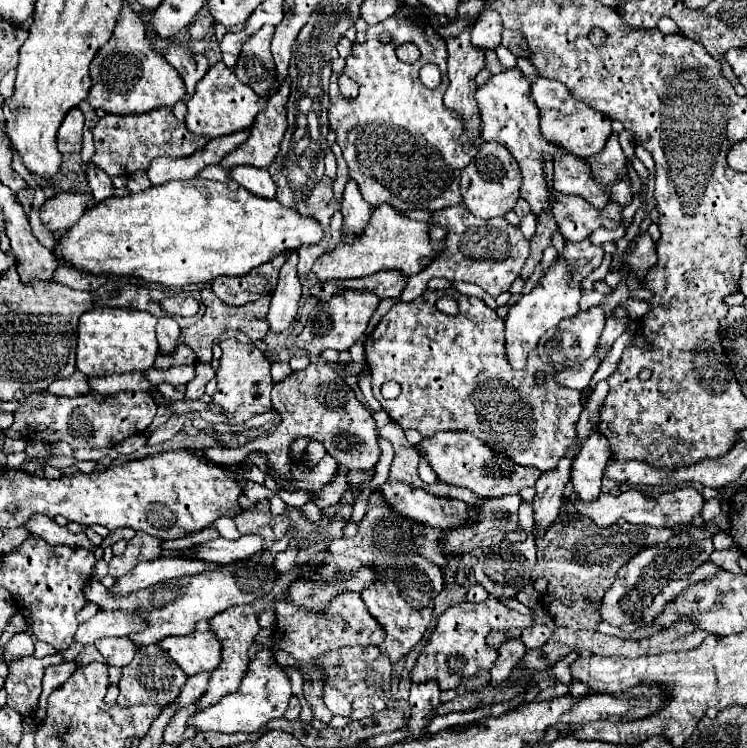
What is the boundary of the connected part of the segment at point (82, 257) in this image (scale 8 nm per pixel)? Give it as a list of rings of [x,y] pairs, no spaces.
[[[204,178],[172,180],[160,186],[150,186],[144,192],[122,198],[108,198],[84,212],[84,216],[68,228],[56,242],[54,254],[80,272],[96,276],[134,276],[162,286],[186,286],[210,282],[218,276],[246,276],[252,268],[270,262],[274,256],[288,250],[298,250],[302,244],[316,244],[322,238],[322,228],[316,220],[302,216],[294,208],[284,208],[278,200],[254,196],[236,180],[214,182]]]

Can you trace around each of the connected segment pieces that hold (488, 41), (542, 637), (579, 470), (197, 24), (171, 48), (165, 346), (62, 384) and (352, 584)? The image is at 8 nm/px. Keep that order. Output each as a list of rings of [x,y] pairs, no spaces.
[[[486,6],[474,28],[472,28],[472,44],[478,44],[478,48],[496,48],[500,44],[500,34],[502,34],[502,20],[500,14],[496,10],[492,10],[492,6]]]
[[[534,622],[530,628],[522,630],[522,636],[520,638],[526,644],[526,648],[532,650],[532,648],[540,648],[550,638],[550,634],[552,634],[552,630],[546,624],[536,624]]]
[[[594,432],[588,440],[582,442],[580,452],[572,464],[572,486],[576,494],[584,502],[596,500],[600,496],[602,476],[604,476],[604,464],[610,458],[610,444],[606,436],[600,432]]]
[[[198,18],[190,24],[190,38],[192,40],[202,40],[212,24],[212,18]]]
[[[168,44],[164,48],[164,58],[176,68],[180,78],[184,80],[186,94],[182,98],[182,104],[188,104],[194,86],[198,84],[198,80],[202,80],[202,76],[210,68],[208,58],[204,54],[194,54],[188,44]]]
[[[162,316],[158,318],[156,324],[156,336],[158,336],[158,344],[160,344],[160,352],[162,354],[172,354],[176,344],[178,344],[178,336],[180,336],[180,326],[172,316]]]
[[[74,372],[72,378],[56,380],[46,388],[48,394],[64,394],[64,396],[82,396],[84,392],[90,394],[90,386],[86,384],[86,376],[82,372]]]
[[[328,552],[328,560],[320,566],[316,580],[292,582],[292,600],[306,608],[324,608],[324,604],[328,604],[336,592],[360,592],[368,580],[376,580],[376,570],[372,564],[348,560],[348,556],[336,556]]]

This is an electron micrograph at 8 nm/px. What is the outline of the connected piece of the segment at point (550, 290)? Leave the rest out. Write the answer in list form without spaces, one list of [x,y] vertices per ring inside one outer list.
[[[582,240],[580,244],[566,242],[564,252],[544,274],[540,284],[510,308],[506,316],[506,358],[514,370],[522,370],[526,366],[528,352],[536,350],[538,340],[546,334],[546,330],[558,326],[560,320],[578,314],[580,282],[594,268],[600,266],[602,258],[604,258],[604,250],[600,246],[592,246],[590,240]]]

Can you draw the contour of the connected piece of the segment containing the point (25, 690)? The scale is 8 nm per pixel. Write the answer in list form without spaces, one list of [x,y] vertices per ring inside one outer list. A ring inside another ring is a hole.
[[[34,656],[18,658],[8,664],[6,676],[6,692],[8,692],[8,706],[14,708],[20,716],[32,716],[38,706],[38,696],[42,690],[42,676],[44,670],[52,664],[60,664],[62,656],[46,656],[38,659]]]

